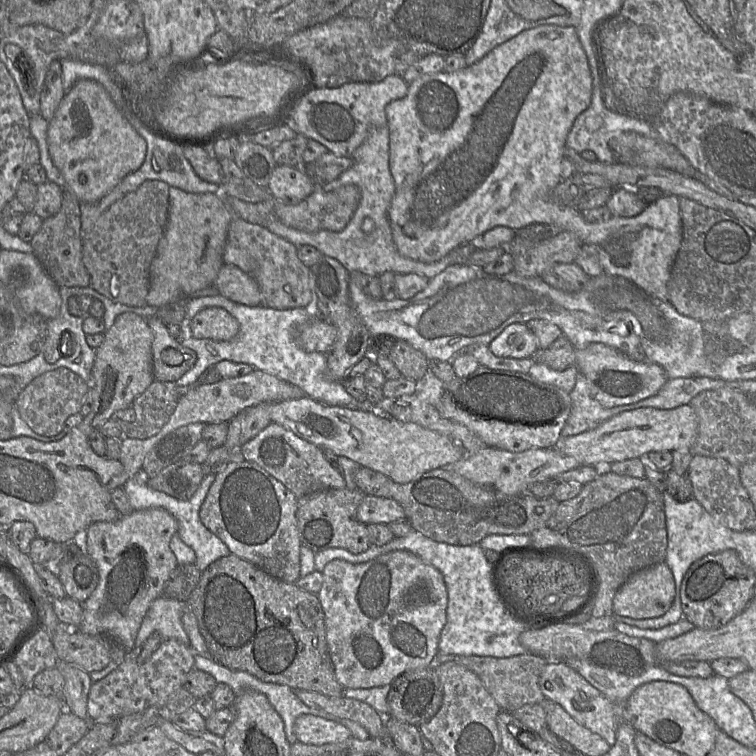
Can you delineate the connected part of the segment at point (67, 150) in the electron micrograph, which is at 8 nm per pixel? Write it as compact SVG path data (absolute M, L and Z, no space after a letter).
M82 79L65 92L53 118L48 123L48 152L53 164L65 180L63 189L71 192L79 202L95 202L109 193L126 175L140 168L145 160L146 141L135 130L124 113L98 82Z

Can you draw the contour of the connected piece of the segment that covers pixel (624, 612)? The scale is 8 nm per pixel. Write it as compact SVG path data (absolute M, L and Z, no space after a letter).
M661 562L633 573L620 587L613 599L613 612L632 619L650 619L663 616L675 597L675 579L671 568Z

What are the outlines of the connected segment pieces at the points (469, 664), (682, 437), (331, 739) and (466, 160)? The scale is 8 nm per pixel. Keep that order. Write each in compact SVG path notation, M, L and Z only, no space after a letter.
M525 653L507 658L490 656L457 656L456 662L475 673L501 710L513 712L527 704L540 704L545 698L540 688L540 675L548 663L543 657Z
M690 405L674 409L644 407L621 412L592 430L560 437L554 448L564 455L575 458L580 465L594 466L639 458L650 452L691 450L697 434L698 419Z
M312 714L296 718L294 733L297 741L311 745L341 743L352 736L349 729L341 723Z
M541 25L522 31L512 39L496 46L478 62L455 72L424 74L409 84L404 98L387 104L385 113L390 136L389 168L395 182L395 193L388 210L388 218L394 243L405 257L421 262L434 262L447 256L452 250L468 242L476 241L483 233L496 226L506 226L518 230L534 223L548 223L559 226L563 231L574 233L583 245L595 248L603 273L628 279L649 295L664 302L668 301L668 281L673 264L682 242L682 220L679 197L664 194L634 217L611 216L609 220L590 223L584 220L576 208L562 206L551 200L551 190L561 181L561 161L566 139L576 118L591 104L592 76L585 51L573 27Z

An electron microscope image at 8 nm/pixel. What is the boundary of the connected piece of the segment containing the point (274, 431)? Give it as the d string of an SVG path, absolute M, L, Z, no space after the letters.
M271 422L240 447L241 458L254 462L282 482L297 498L327 489L346 488L340 473L327 461L322 449L282 425Z

